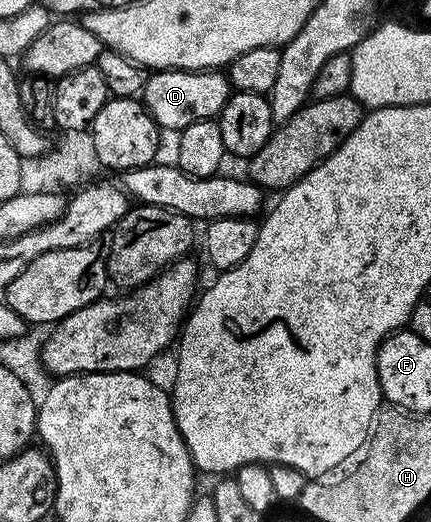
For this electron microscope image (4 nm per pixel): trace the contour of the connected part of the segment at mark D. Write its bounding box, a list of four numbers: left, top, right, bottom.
[142,70,230,132]

